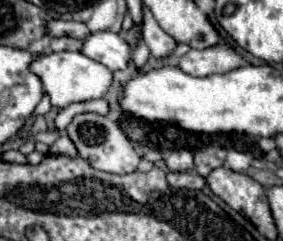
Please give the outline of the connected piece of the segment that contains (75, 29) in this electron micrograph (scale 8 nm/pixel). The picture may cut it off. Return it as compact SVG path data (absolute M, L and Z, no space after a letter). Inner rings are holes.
M49 20L47 34L49 36L71 36L71 38L83 40L89 34L89 28L81 22L73 22L73 20Z

